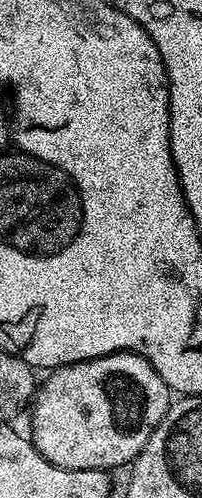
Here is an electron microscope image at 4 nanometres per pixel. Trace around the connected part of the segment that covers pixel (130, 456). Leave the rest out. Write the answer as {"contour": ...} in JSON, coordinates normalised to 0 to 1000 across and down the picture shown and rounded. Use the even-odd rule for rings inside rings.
{"contour":[[[520,711],[510,719],[441,719],[431,727],[366,727],[347,735],[297,735],[282,743],[243,745],[223,753],[228,759],[203,761],[198,773],[183,777],[178,789],[158,801],[158,813],[144,817],[149,831],[149,863],[144,878],[158,882],[178,902],[208,910],[257,932],[277,932],[297,940],[337,940],[342,944],[515,944],[564,948],[579,936],[609,940],[639,938],[678,920],[683,910],[713,900],[713,892],[733,892],[733,876],[772,859],[772,851],[792,851],[802,837],[822,833],[822,823],[851,805],[851,787],[812,771],[812,763],[792,763],[792,755],[772,747],[772,739],[752,739],[752,731],[733,731],[733,723],[713,723],[688,711]]]}

